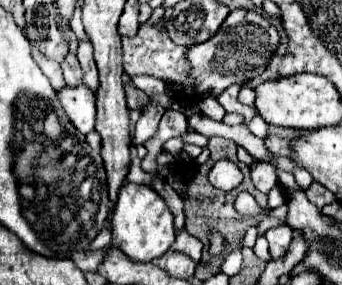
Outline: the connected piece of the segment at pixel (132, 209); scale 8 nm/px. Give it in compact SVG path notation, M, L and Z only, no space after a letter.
M124 182L124 186L118 192L110 226L112 242L116 242L116 246L134 262L152 262L154 258L160 258L164 252L170 250L176 238L172 212L164 204L164 200L146 184Z

